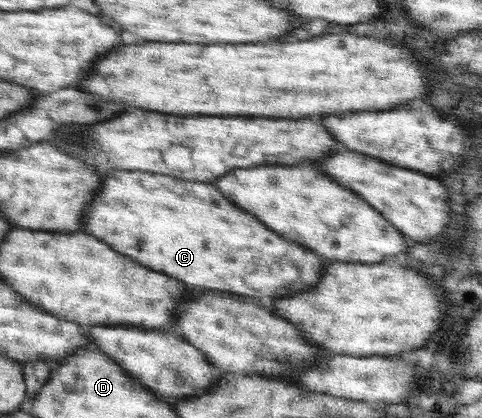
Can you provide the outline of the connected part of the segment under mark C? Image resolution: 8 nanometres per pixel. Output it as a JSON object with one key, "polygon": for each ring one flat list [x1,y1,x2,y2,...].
{"polygon":[[113,170,110,174,106,174,104,183,101,184,101,189,97,191,97,195,95,195,93,199,94,201,86,210,86,218,83,219,81,232,101,239,103,242,109,244,115,251,127,255,129,258,133,258,133,260,137,260,141,265,169,277,177,278,197,290,221,290,222,292,233,292,234,294,255,297,255,289,251,289,251,287,245,283,245,277,251,275,251,273,255,273,257,267,261,267,261,263,265,263,265,265,267,265,267,263,279,263,279,259,289,259,289,261,293,261,293,264,303,271,303,277,305,277,305,273,307,273,307,287,315,287,317,281,319,281,321,275,323,275,323,263,330,264,340,262,339,260,325,261,323,257,317,257,315,251,309,251,309,249,301,247,301,244,291,242,287,240,287,238,281,239,281,234,277,234,275,230,265,227,265,223,261,223,259,218,255,218,253,214,249,214,247,211,240,209,237,205,234,205,232,201,227,199,227,196,225,196,219,188,213,186,211,182,190,182,187,180,173,179,173,176,170,175,153,174,145,171]]}

